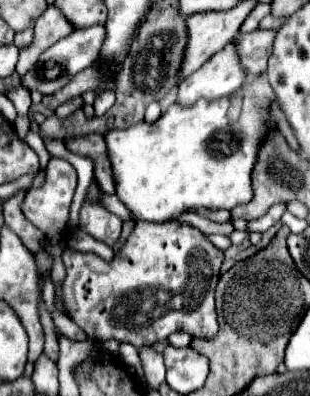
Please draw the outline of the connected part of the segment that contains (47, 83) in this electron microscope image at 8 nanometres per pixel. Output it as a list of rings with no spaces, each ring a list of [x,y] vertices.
[[[91,25],[87,29],[77,29],[73,31],[69,37],[59,39],[55,45],[51,45],[49,49],[45,49],[41,53],[41,61],[37,61],[35,69],[31,69],[25,77],[23,77],[23,85],[29,91],[41,91],[43,95],[53,93],[57,89],[61,89],[63,85],[67,85],[81,69],[89,67],[95,63],[97,55],[101,53],[105,41],[105,27],[103,25]]]

